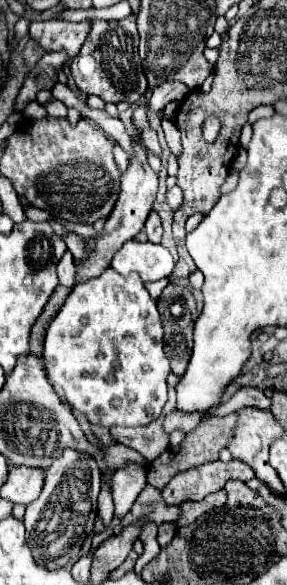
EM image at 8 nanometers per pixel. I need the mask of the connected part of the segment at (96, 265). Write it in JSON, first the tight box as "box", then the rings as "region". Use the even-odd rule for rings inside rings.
{"box":[77,142,157,282],"region":[[[135,142],[135,150],[137,150],[137,158],[135,160],[129,160],[129,170],[121,176],[121,192],[119,192],[119,198],[115,202],[115,208],[107,216],[107,222],[105,222],[103,232],[97,238],[89,240],[89,244],[93,246],[93,252],[89,254],[89,260],[83,266],[77,266],[77,282],[85,282],[89,278],[95,278],[105,268],[109,268],[113,254],[127,240],[131,240],[137,232],[143,230],[143,224],[145,224],[145,220],[147,220],[147,216],[151,212],[151,204],[155,200],[155,194],[157,194],[157,174],[147,164],[145,152],[143,152],[143,148],[141,148],[139,142]]]}

